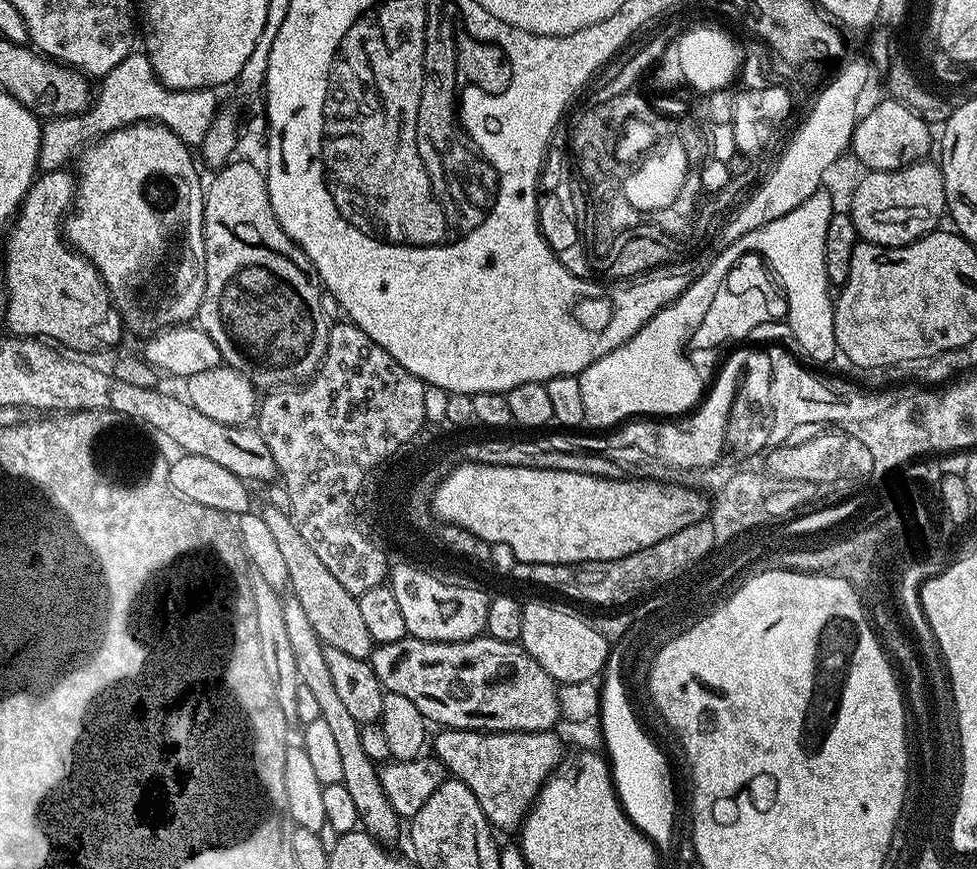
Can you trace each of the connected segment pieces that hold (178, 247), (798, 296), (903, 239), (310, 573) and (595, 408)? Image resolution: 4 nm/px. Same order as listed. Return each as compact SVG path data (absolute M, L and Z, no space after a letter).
M145 122L131 124L129 128L122 128L118 132L111 132L109 136L101 136L99 140L88 145L75 161L75 175L78 177L78 191L74 197L74 210L69 211L64 218L62 231L71 247L94 265L108 287L114 308L120 311L124 324L132 332L137 332L143 338L163 332L165 328L184 326L197 319L200 303L206 290L206 242L204 241L204 194L205 181L200 181L200 172L196 169L196 160L192 157L193 149L174 130L161 124Z
M821 190L810 194L810 198L806 198L802 206L790 210L790 214L782 214L774 218L774 222L766 222L766 226L758 226L758 230L750 230L750 234L742 234L731 241L735 248L742 248L742 252L759 249L759 252L767 253L768 259L784 276L791 297L790 319L795 347L800 347L816 364L824 364L838 356L832 317L834 296L828 293L830 285L824 257L826 226L830 226L833 211L831 194Z
M925 158L915 164L907 164L905 168L889 172L865 171L864 177L856 184L852 192L852 208L850 215L856 227L857 237L870 244L880 244L884 248L897 248L903 244L922 238L927 232L935 232L941 227L940 219L946 216L946 190L944 179L940 173L939 163Z
M268 504L265 509L262 515L266 527L286 561L288 588L306 610L306 616L321 644L334 650L343 650L359 660L368 660L372 655L374 641L370 630L366 630L366 621L362 619L359 599L352 596L350 590L346 590L346 586L342 586L342 582L338 582L338 578L330 574L330 570L326 570L326 565L319 560L318 554L314 554L314 549L303 540L291 515L281 512L273 504Z
M697 275L692 285L673 304L649 316L646 326L642 326L632 340L626 341L623 348L598 358L598 362L583 372L585 421L591 424L592 420L594 427L608 430L633 418L676 418L692 412L700 404L700 376L688 361L690 356L686 351L686 342L692 330L702 322L707 305L699 302L699 298L708 285L706 277Z

